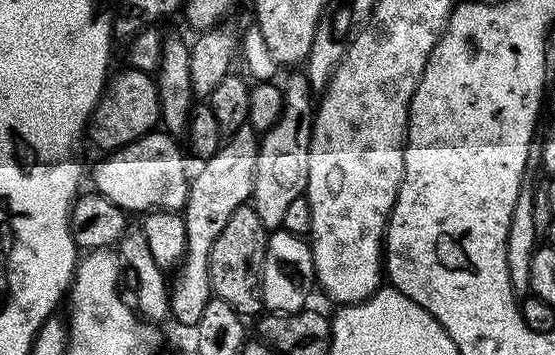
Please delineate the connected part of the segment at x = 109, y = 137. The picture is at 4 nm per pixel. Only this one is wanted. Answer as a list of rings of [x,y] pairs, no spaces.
[[[125,69],[107,82],[101,99],[94,107],[88,124],[88,139],[102,150],[102,153],[119,151],[140,137],[150,134],[159,126],[160,97],[155,76],[148,71]]]

